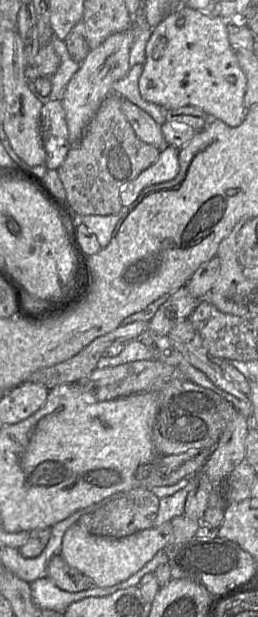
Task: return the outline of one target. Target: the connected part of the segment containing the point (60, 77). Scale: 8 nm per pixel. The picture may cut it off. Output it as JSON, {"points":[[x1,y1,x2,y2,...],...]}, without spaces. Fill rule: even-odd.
{"points":[[53,37,49,45,54,48,60,59,60,64,57,71,50,77,52,84,51,93,48,96,43,97,34,88,33,81,29,81,30,90,33,92,35,97,42,102,42,104,54,100,62,101,67,89,67,85,80,68,80,64,75,62,70,57,64,41]]}

